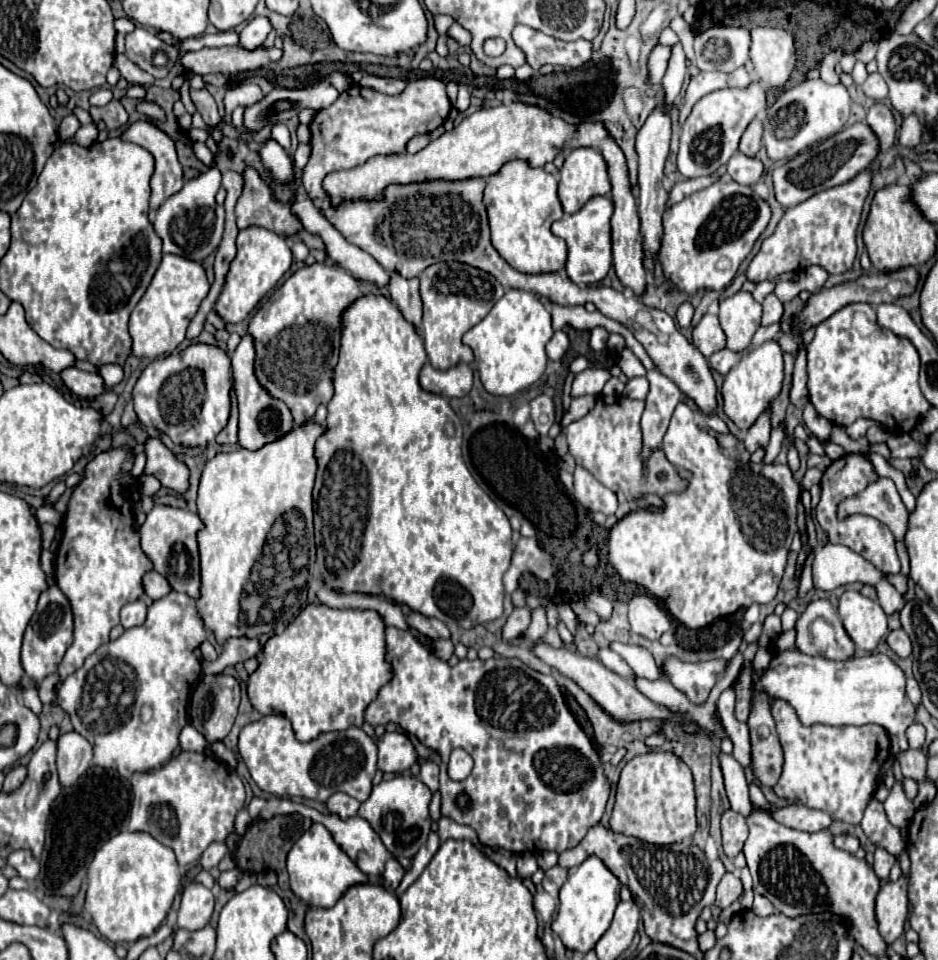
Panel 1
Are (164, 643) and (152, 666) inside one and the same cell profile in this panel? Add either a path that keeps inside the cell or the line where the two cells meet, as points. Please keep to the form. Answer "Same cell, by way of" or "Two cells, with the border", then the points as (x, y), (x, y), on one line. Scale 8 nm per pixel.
Same cell, by way of (159, 657)

